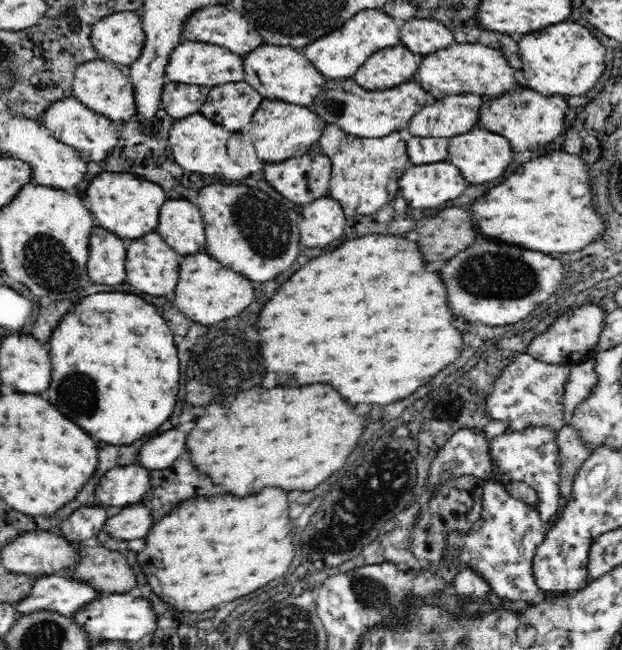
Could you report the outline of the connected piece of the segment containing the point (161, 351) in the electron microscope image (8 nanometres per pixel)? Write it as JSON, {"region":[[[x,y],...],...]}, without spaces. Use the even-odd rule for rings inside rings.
{"region":[[[122,292],[86,296],[60,320],[48,344],[52,358],[52,382],[50,388],[42,392],[42,398],[62,410],[66,418],[78,422],[78,426],[82,426],[82,430],[90,436],[96,436],[102,443],[129,445],[170,418],[180,382],[176,346],[168,324],[146,300],[136,294]]]}

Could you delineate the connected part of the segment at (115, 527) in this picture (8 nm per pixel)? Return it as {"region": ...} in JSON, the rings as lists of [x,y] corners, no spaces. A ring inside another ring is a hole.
{"region":[[[140,502],[121,507],[120,512],[106,519],[106,532],[116,540],[138,540],[152,526],[150,511]]]}

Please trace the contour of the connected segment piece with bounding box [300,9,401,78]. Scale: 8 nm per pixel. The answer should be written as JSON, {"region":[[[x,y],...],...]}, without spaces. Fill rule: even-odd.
{"region":[[[381,9],[358,11],[338,29],[311,42],[300,49],[302,54],[326,76],[330,78],[354,77],[357,70],[370,58],[371,54],[387,46],[396,46],[401,40],[401,23]]]}

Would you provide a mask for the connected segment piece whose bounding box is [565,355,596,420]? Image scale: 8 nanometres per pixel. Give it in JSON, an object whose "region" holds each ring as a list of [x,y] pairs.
{"region":[[[593,355],[581,365],[571,367],[565,386],[566,420],[570,418],[575,406],[591,393],[591,387],[595,385],[596,381],[594,365],[595,357]]]}

